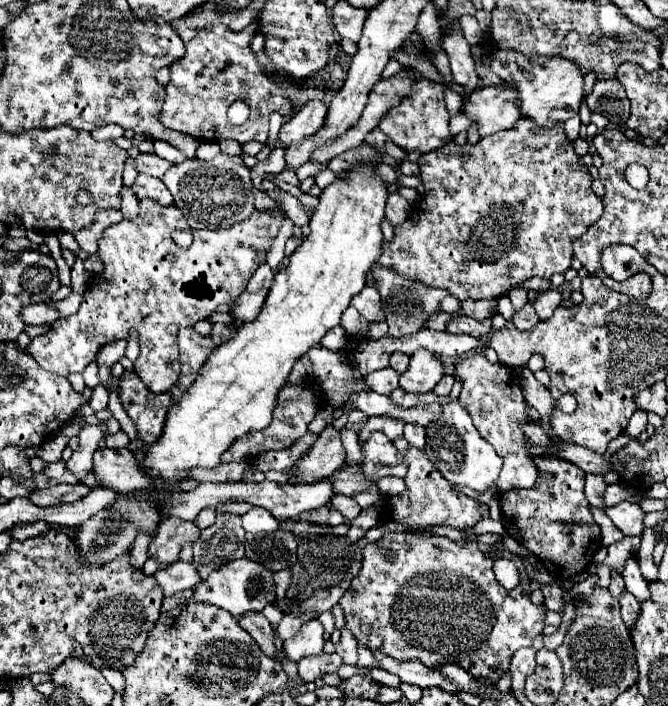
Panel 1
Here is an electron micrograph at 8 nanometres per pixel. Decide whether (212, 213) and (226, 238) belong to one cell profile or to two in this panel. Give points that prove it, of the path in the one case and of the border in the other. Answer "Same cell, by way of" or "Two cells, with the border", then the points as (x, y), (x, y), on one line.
Two cells, with the border (174, 204), (182, 211), (188, 225), (192, 229), (199, 230), (233, 227), (238, 223), (246, 221), (255, 210)

